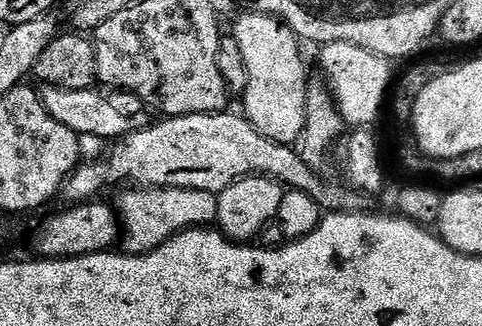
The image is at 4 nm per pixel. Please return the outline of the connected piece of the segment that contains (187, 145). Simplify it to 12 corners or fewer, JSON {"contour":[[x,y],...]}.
{"contour":[[243,114],[164,117],[64,182],[72,205],[104,183],[219,193],[249,175],[328,213],[365,196],[323,183],[299,150]]}

